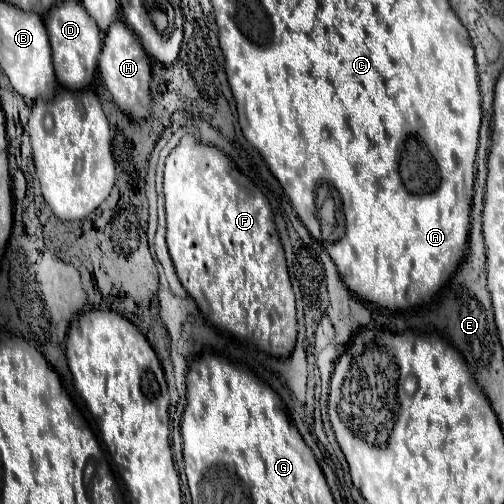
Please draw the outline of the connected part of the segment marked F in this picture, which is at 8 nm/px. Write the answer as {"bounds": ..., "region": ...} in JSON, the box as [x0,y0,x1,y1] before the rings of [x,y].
{"bounds":[163,136,297,358],"region":[[[183,136],[179,146],[169,154],[165,162],[163,192],[167,210],[167,248],[183,288],[197,302],[201,314],[215,328],[235,338],[247,338],[271,356],[287,358],[297,338],[295,296],[267,198],[255,192],[251,180],[237,170],[225,152],[201,144],[195,136]]]}

